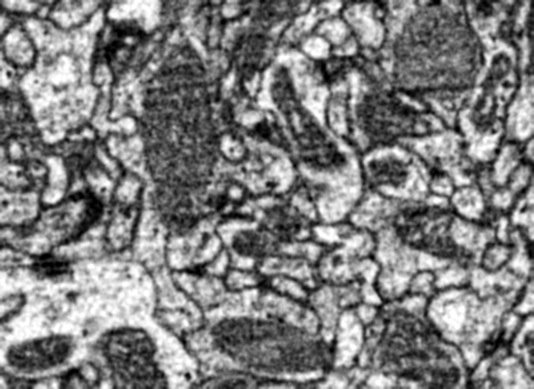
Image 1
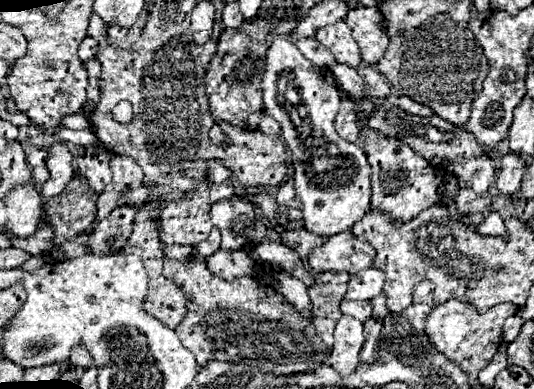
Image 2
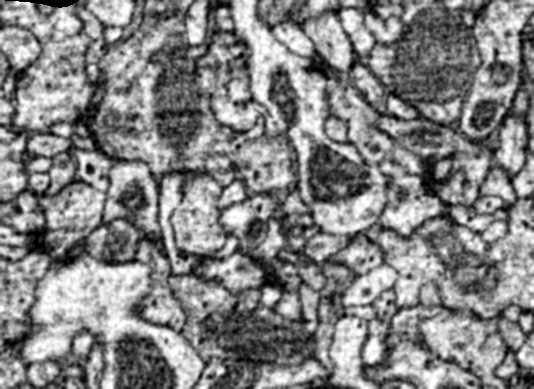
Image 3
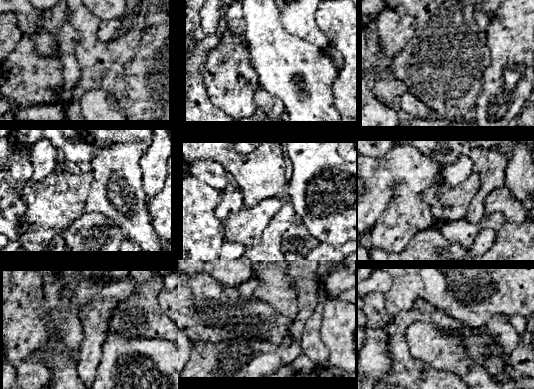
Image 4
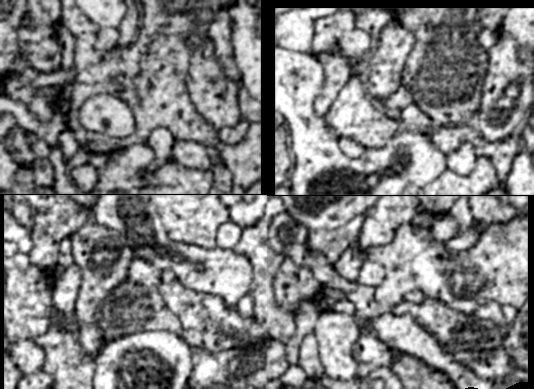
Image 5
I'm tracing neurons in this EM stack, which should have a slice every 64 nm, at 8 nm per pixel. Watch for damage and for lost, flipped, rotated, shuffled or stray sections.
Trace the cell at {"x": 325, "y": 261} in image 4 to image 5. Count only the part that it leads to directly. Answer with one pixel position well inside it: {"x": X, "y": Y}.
{"x": 331, "y": 243}

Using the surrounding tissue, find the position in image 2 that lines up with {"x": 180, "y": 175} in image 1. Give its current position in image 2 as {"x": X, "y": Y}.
{"x": 175, "y": 165}

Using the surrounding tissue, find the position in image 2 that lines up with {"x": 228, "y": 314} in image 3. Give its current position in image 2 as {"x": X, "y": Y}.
{"x": 219, "y": 311}

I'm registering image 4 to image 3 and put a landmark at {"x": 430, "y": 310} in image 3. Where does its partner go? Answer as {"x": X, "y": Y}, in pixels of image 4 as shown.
{"x": 424, "y": 316}

